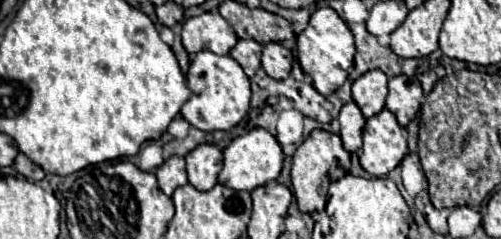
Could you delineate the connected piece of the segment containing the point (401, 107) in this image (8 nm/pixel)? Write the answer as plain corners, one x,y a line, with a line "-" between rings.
397,76
389,80
389,96
387,96
387,108
395,114
397,122
401,126
407,126
421,108
423,90
415,76

